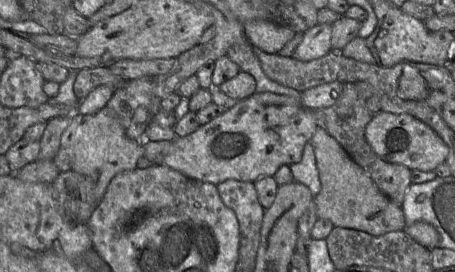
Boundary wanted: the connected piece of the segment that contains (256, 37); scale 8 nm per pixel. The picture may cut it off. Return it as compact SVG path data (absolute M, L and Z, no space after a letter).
M265 20L246 22L242 26L253 48L268 54L277 54L296 36L292 29Z

